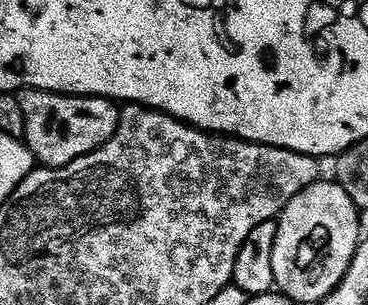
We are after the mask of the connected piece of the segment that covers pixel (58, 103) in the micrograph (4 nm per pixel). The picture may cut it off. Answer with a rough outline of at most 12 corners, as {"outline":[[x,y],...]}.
{"outline":[[24,90],[24,144],[71,165],[119,129],[112,99]]}

